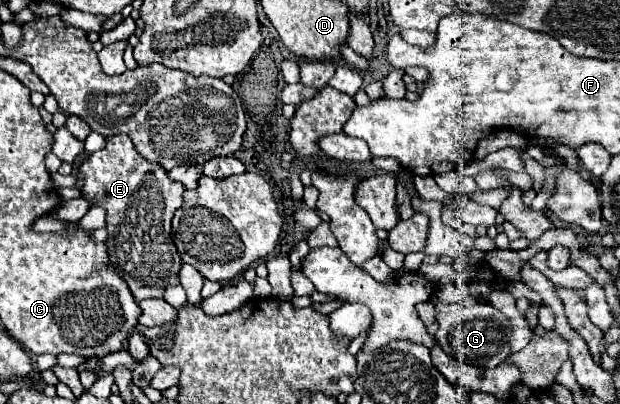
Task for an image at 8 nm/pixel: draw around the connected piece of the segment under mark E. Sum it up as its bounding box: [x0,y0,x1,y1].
[81,135,183,301]

